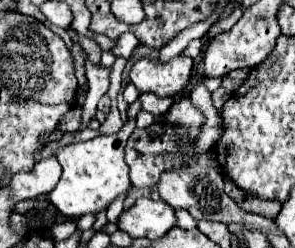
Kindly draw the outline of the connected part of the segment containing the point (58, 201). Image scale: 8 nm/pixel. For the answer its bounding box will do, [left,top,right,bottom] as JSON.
[47,119,135,217]

